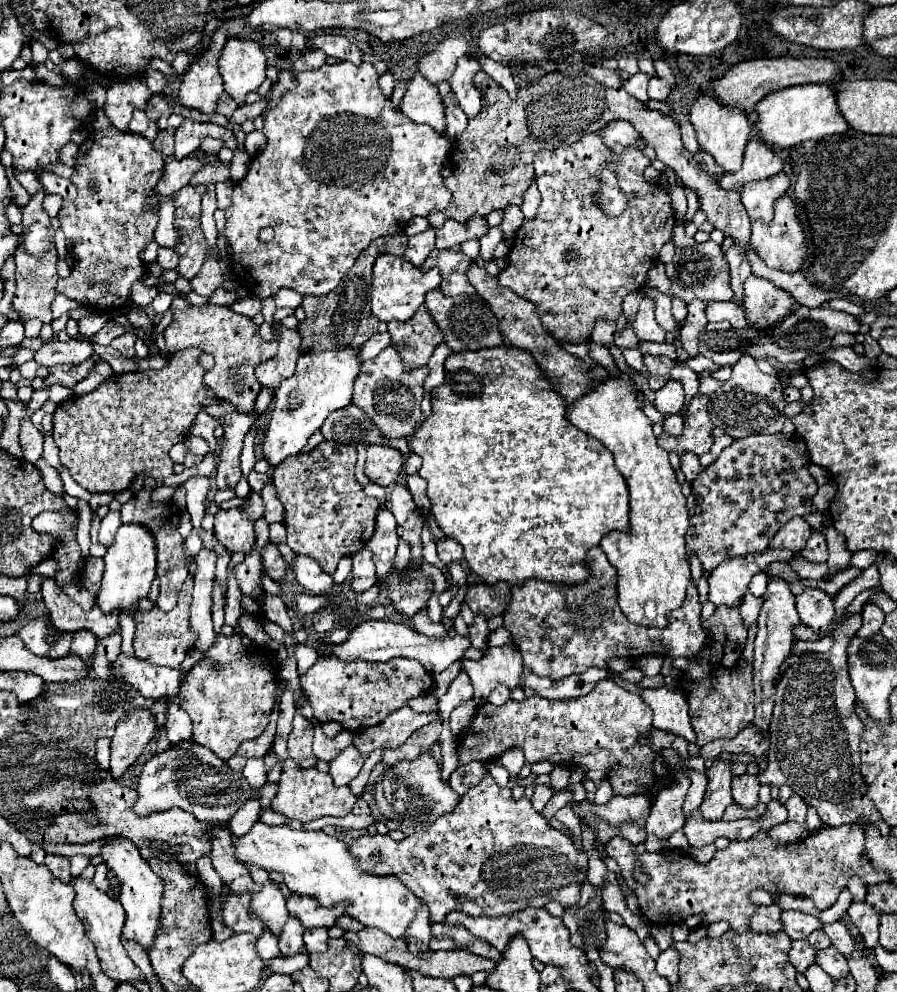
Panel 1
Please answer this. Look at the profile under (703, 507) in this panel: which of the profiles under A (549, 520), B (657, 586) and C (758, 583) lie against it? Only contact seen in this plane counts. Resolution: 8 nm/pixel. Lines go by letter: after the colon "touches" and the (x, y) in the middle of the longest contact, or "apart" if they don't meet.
A: apart
B: touches (689, 526)
C: apart

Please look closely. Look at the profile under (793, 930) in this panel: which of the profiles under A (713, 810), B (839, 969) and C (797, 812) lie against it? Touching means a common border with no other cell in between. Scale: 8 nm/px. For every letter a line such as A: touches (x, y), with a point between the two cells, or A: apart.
A: apart
B: apart
C: apart

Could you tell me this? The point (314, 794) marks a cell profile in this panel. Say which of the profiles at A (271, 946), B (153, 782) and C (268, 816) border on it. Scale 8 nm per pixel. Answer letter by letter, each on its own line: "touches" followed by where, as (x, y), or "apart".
A: apart
B: touches (276, 794)
C: touches (280, 813)

